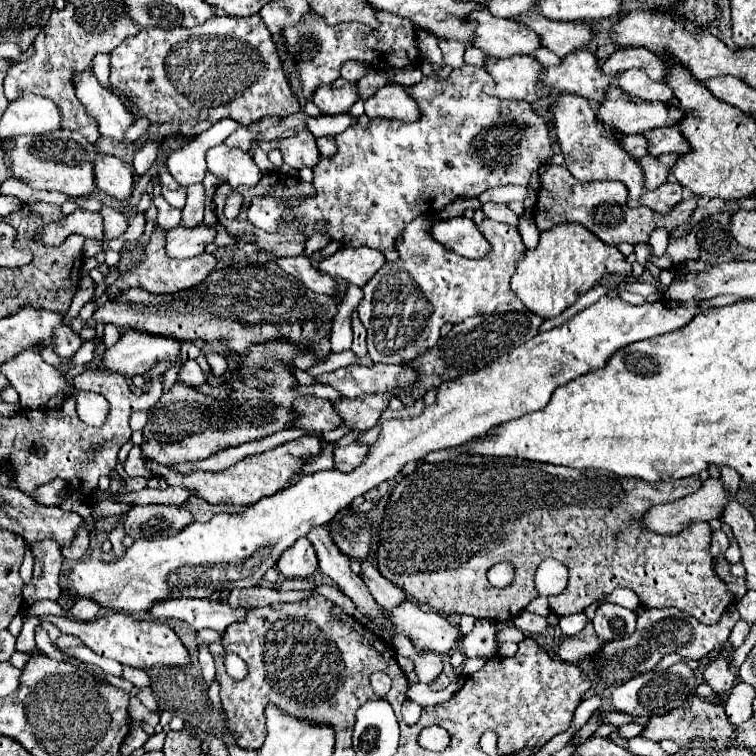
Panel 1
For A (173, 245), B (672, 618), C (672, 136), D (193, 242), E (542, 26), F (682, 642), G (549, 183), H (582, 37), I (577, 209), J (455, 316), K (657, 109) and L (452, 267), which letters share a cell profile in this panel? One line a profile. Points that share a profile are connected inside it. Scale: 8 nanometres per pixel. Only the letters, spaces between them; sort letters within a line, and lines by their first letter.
A D
B F
C
E H
G I
J L
K

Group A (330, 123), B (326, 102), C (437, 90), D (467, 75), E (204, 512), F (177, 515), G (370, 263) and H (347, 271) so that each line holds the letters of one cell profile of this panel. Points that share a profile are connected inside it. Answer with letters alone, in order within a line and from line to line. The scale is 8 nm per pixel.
A
B
C D
E
F
G H

